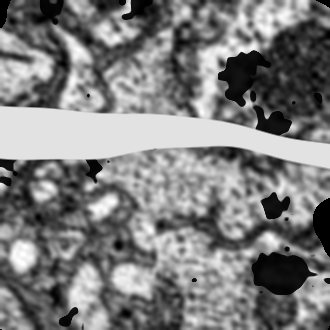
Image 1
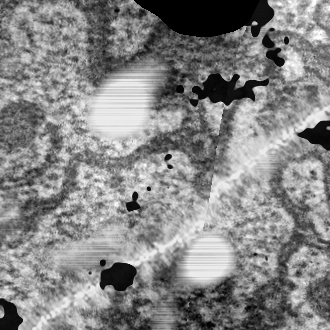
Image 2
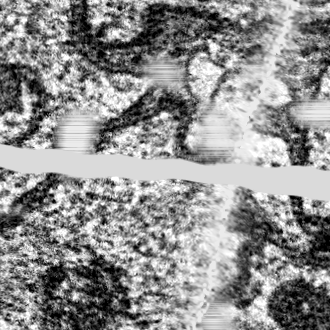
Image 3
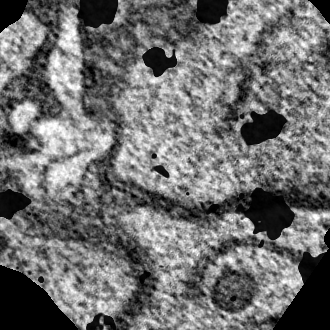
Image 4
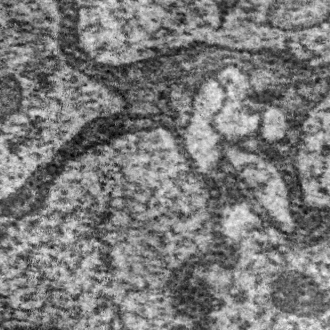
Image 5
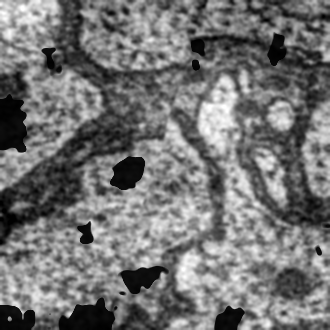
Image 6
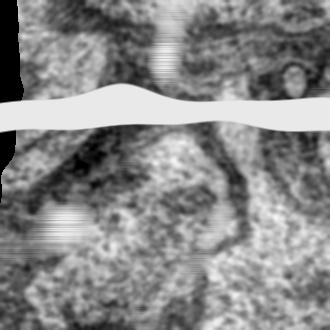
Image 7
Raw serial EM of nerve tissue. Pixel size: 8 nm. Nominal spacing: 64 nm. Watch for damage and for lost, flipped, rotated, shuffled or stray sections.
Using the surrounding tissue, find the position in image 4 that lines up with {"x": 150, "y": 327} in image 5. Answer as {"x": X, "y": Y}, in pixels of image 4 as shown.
{"x": 243, "y": 16}

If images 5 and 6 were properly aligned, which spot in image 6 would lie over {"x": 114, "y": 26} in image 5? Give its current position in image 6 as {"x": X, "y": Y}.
{"x": 122, "y": 29}

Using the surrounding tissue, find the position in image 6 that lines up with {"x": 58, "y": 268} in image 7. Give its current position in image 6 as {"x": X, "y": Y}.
{"x": 20, "y": 262}

